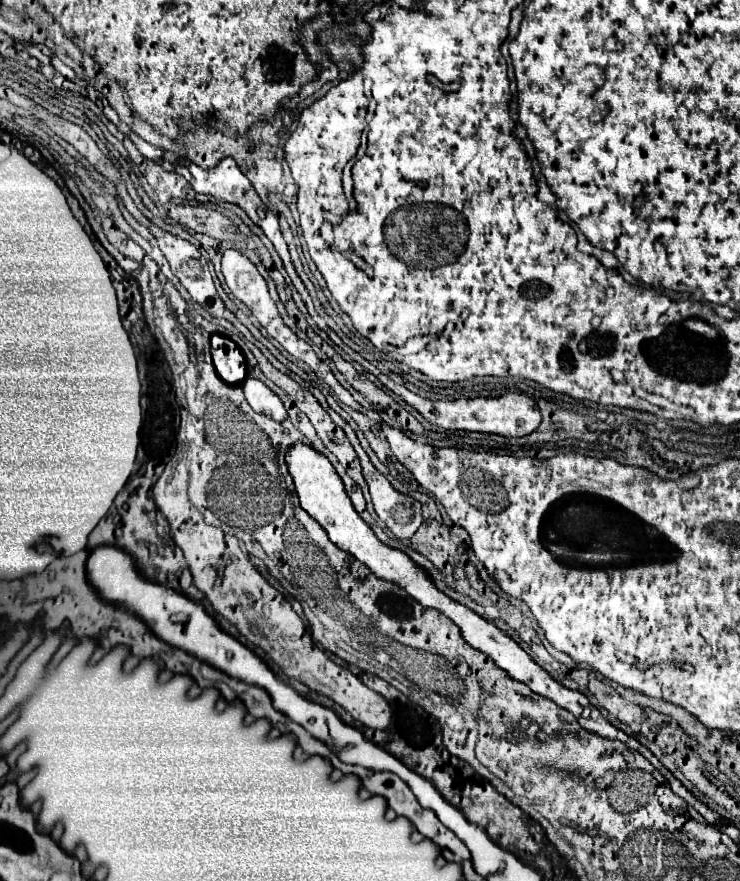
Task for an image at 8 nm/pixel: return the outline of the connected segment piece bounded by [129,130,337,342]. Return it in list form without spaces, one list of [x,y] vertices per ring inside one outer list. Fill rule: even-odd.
[[[129,130],[129,138],[131,138],[131,142],[137,146],[137,150],[141,152],[141,156],[145,156],[145,158],[151,158],[151,160],[155,160],[155,158],[159,158],[161,154],[161,164],[163,164],[163,168],[165,170],[174,170],[176,173],[182,175],[186,180],[189,180],[189,184],[193,186],[193,190],[197,192],[197,194],[209,194],[209,196],[213,196],[213,198],[217,198],[217,200],[223,200],[223,202],[233,202],[233,204],[237,204],[241,210],[245,210],[245,214],[265,232],[265,236],[273,242],[273,246],[275,246],[275,250],[277,250],[277,254],[281,256],[281,260],[283,260],[283,264],[285,264],[285,270],[287,270],[287,274],[291,276],[291,282],[293,282],[293,286],[297,288],[297,292],[301,294],[301,298],[303,298],[303,302],[307,304],[307,310],[309,310],[309,314],[311,314],[311,318],[315,320],[315,324],[321,328],[321,330],[325,330],[327,334],[329,334],[329,338],[333,340],[333,342],[337,342],[337,334],[335,332],[331,332],[329,328],[327,328],[327,324],[325,324],[325,320],[315,312],[315,308],[313,308],[313,302],[311,302],[311,298],[309,298],[309,292],[307,292],[307,288],[305,288],[305,284],[301,282],[301,278],[297,276],[297,272],[295,272],[295,268],[293,268],[293,262],[291,262],[291,256],[289,256],[289,250],[287,250],[287,242],[283,240],[283,236],[281,236],[281,230],[279,230],[279,222],[277,222],[277,216],[261,202],[261,198],[259,198],[259,194],[255,192],[255,188],[253,188],[253,184],[249,182],[249,178],[237,168],[237,164],[235,164],[235,160],[233,158],[225,158],[221,164],[219,164],[219,168],[213,168],[213,170],[203,170],[203,168],[199,168],[199,166],[195,166],[195,164],[191,162],[186,162],[186,167],[175,168],[175,162],[173,162],[173,156],[171,154],[167,154],[167,152],[163,152],[161,148],[155,148],[155,146],[151,146],[151,144],[147,144],[145,140],[141,140],[137,134],[133,134],[131,130]]]

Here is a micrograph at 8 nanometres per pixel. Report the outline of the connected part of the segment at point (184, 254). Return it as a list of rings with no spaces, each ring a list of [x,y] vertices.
[[[125,196],[125,208],[135,216],[135,220],[137,220],[139,224],[145,224],[145,226],[151,230],[151,234],[155,236],[155,240],[157,240],[157,244],[159,244],[163,256],[165,256],[167,262],[171,264],[173,274],[175,274],[175,276],[179,278],[179,282],[191,292],[191,298],[193,298],[197,304],[201,304],[201,306],[203,306],[213,318],[223,318],[223,312],[229,312],[229,310],[225,308],[223,300],[217,296],[217,290],[215,290],[215,284],[213,284],[211,272],[209,272],[209,268],[207,268],[207,262],[205,262],[203,256],[199,254],[199,250],[197,250],[193,244],[189,244],[187,240],[177,238],[177,236],[173,236],[173,234],[169,234],[169,232],[165,232],[165,230],[153,226],[153,224],[151,224],[151,222],[149,222],[149,220],[137,210],[137,206],[135,206],[127,196]]]

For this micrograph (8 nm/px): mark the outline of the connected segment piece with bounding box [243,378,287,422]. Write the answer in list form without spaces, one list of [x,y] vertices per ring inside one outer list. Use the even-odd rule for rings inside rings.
[[[247,378],[243,382],[243,392],[245,398],[249,402],[249,406],[263,416],[269,416],[275,422],[283,422],[287,420],[287,410],[283,406],[283,402],[279,400],[277,394],[273,394],[261,380],[255,378]]]

